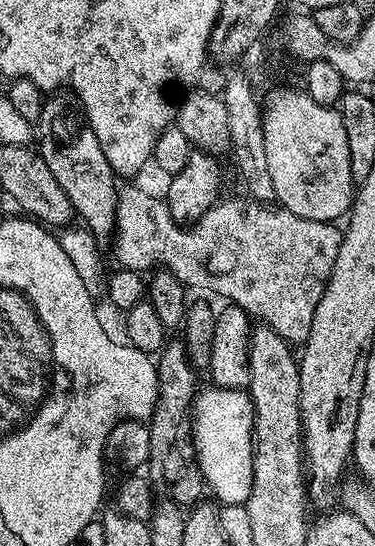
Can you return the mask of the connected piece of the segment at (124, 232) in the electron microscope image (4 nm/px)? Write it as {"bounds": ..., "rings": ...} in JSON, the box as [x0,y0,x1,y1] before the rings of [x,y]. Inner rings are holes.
{"bounds":[112,187,342,346],"rings":[[[123,187],[118,193],[116,206],[112,237],[114,256],[123,269],[141,274],[146,272],[145,268],[161,266],[187,289],[203,288],[206,292],[215,292],[231,305],[242,308],[247,316],[280,334],[280,338],[284,338],[287,344],[301,346],[306,343],[312,330],[312,318],[332,274],[332,266],[340,250],[342,232],[337,223],[300,218],[300,214],[292,214],[281,206],[257,202],[247,205],[245,208],[238,200],[222,198],[199,220],[189,226],[183,226],[172,218],[161,195],[153,196],[142,188]]]}

